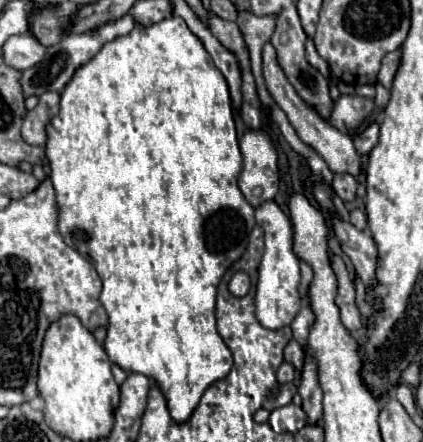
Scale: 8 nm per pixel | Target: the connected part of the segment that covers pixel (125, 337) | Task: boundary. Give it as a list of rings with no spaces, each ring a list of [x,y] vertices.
[[[178,16],[164,18],[162,22],[152,24],[150,28],[142,28],[140,24],[136,24],[134,32],[130,32],[128,36],[120,36],[118,40],[104,44],[102,50],[88,64],[76,70],[70,84],[62,90],[60,112],[56,120],[52,120],[48,126],[46,154],[50,160],[50,168],[52,168],[50,180],[54,184],[56,198],[58,198],[60,234],[68,246],[76,248],[82,256],[86,256],[94,264],[104,286],[100,294],[100,302],[108,314],[108,328],[106,328],[108,334],[104,340],[104,350],[108,358],[128,374],[138,372],[138,374],[148,376],[166,396],[168,412],[172,420],[178,424],[186,422],[196,410],[204,390],[212,382],[226,378],[232,368],[232,354],[216,330],[216,318],[214,318],[216,290],[228,266],[236,262],[246,250],[250,232],[256,226],[254,208],[246,202],[246,198],[242,196],[238,188],[238,176],[242,170],[242,154],[238,148],[238,138],[236,138],[236,128],[234,128],[230,92],[228,92],[228,84],[222,72],[214,68],[214,62],[210,60],[208,52],[202,48],[202,42],[188,30],[182,18]]]

